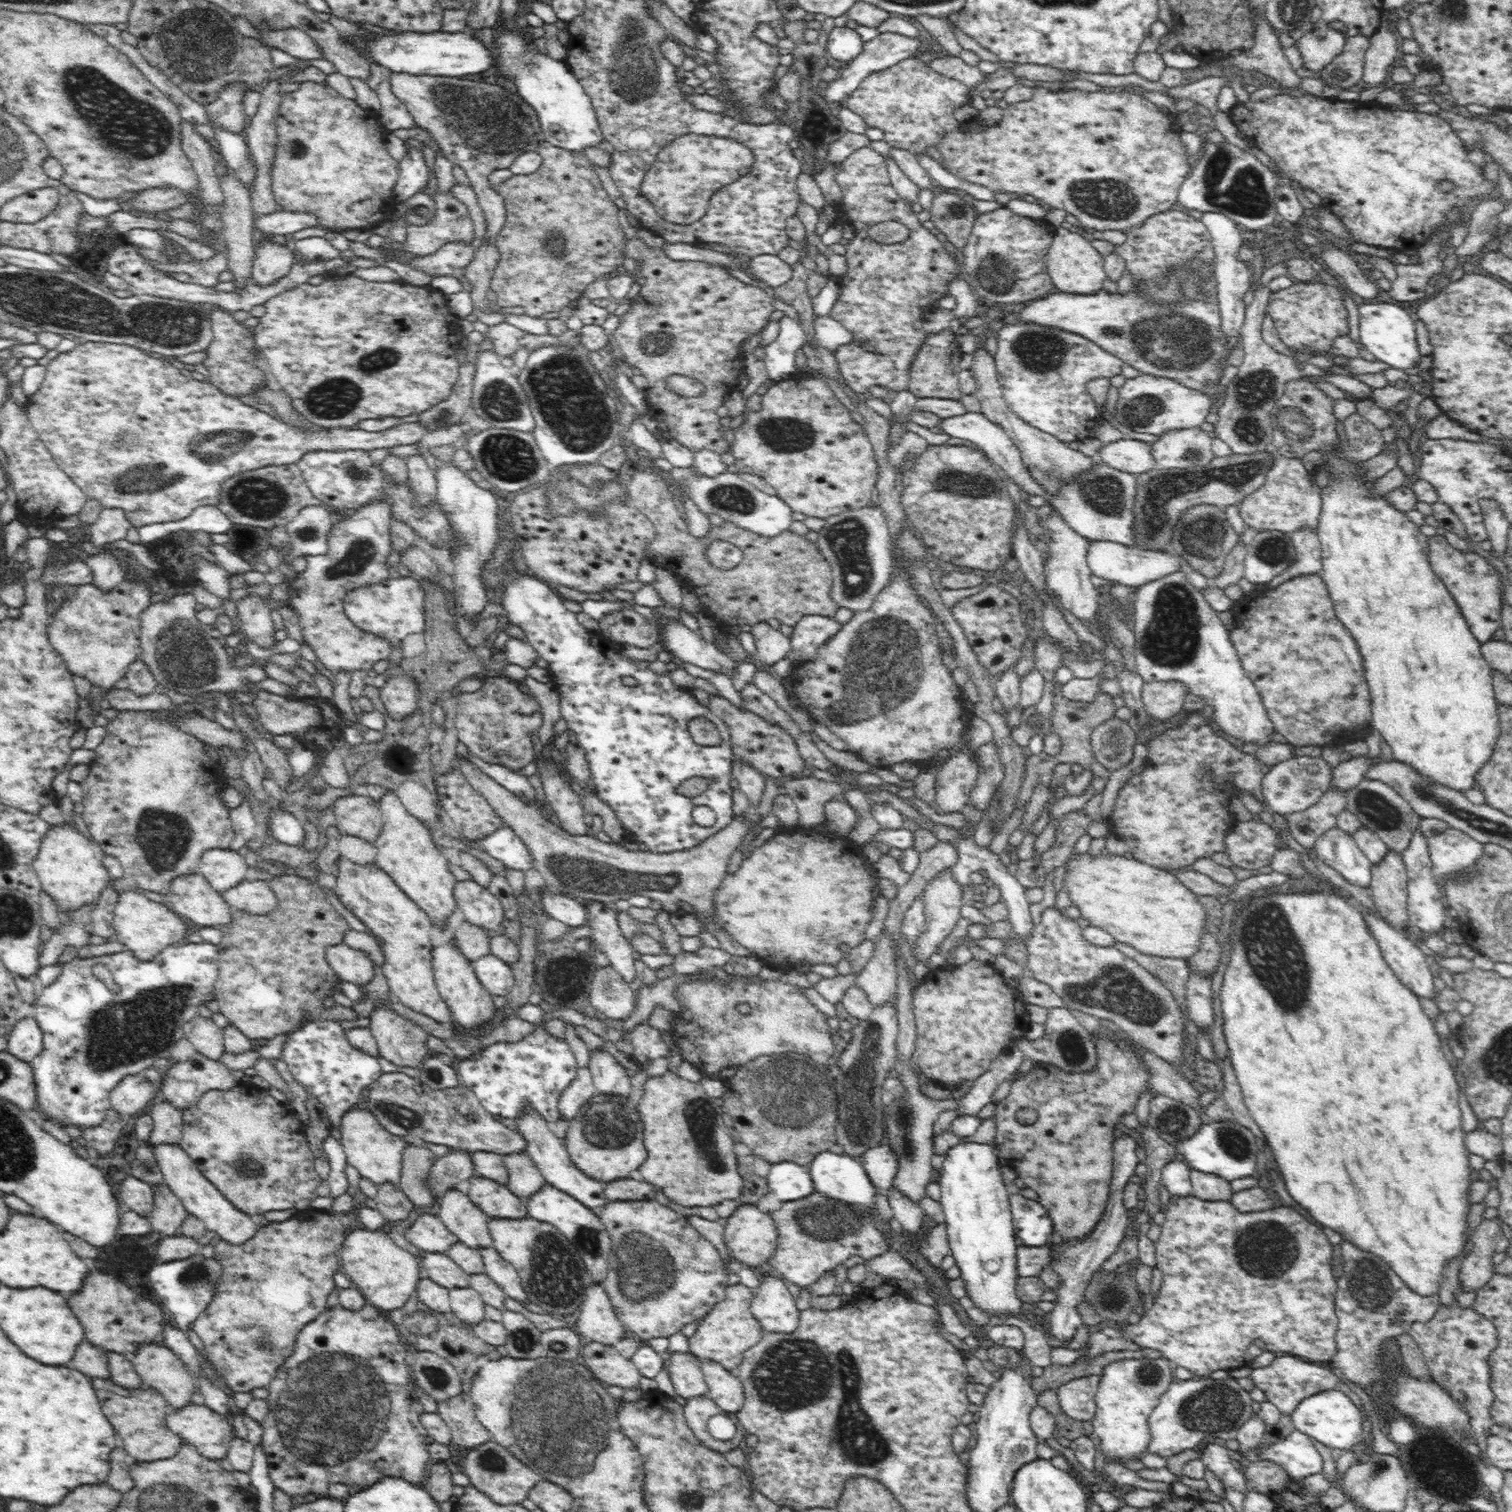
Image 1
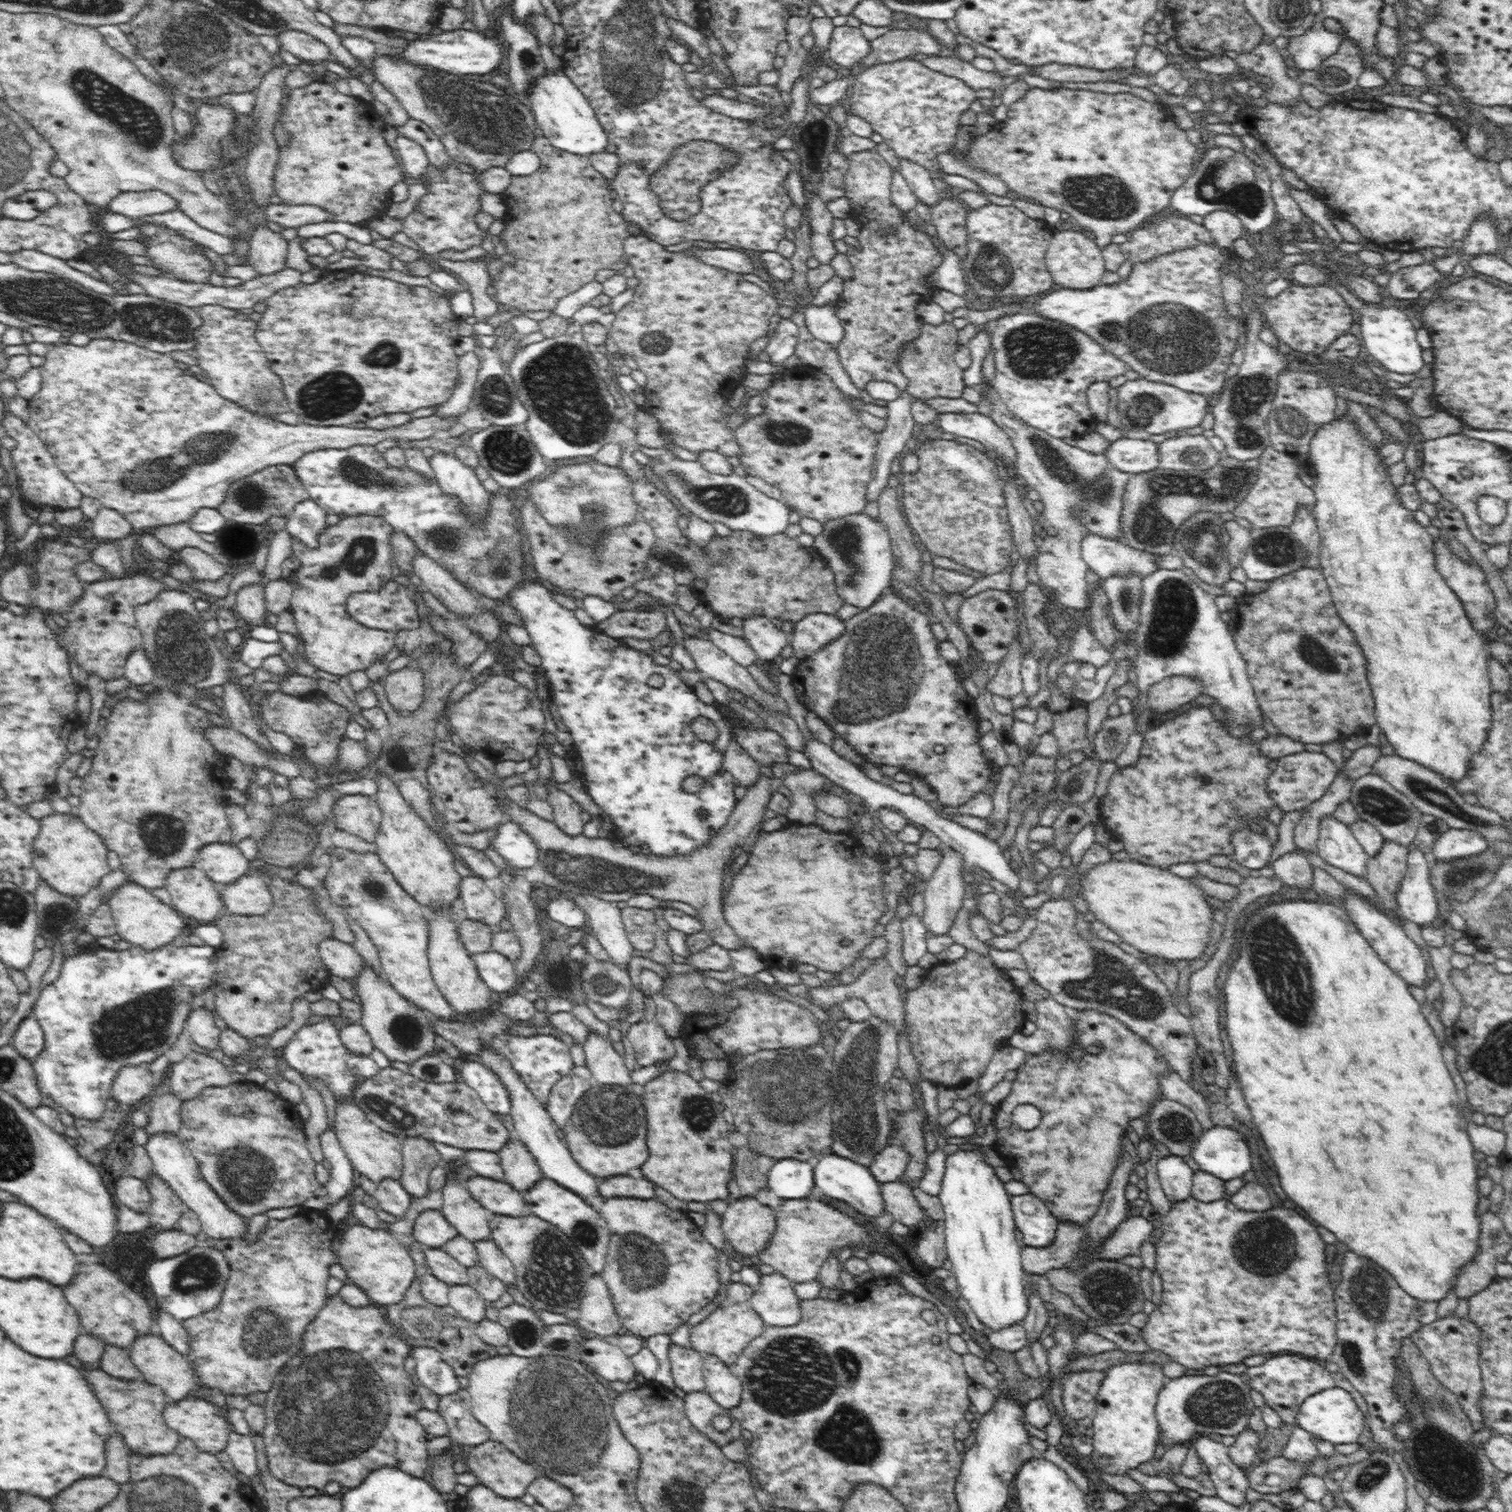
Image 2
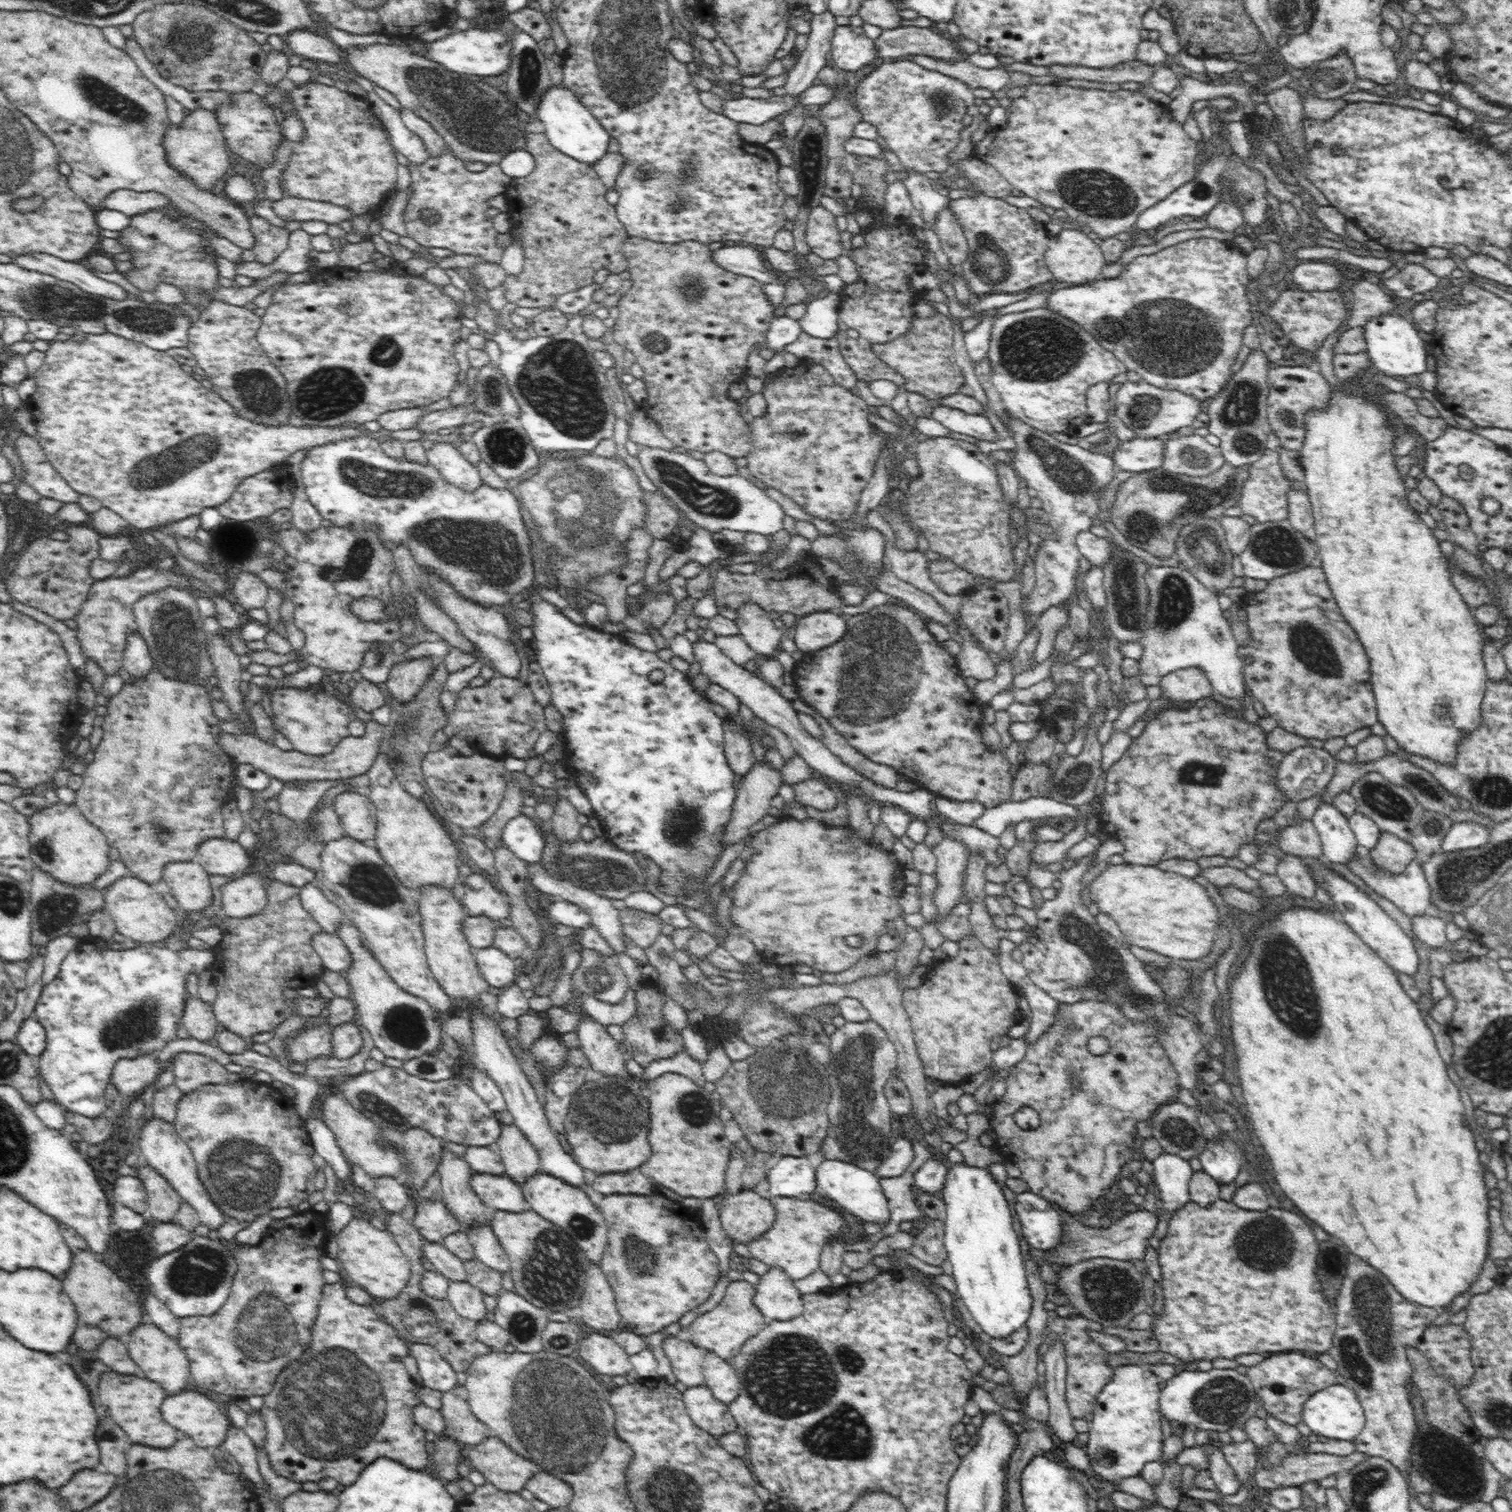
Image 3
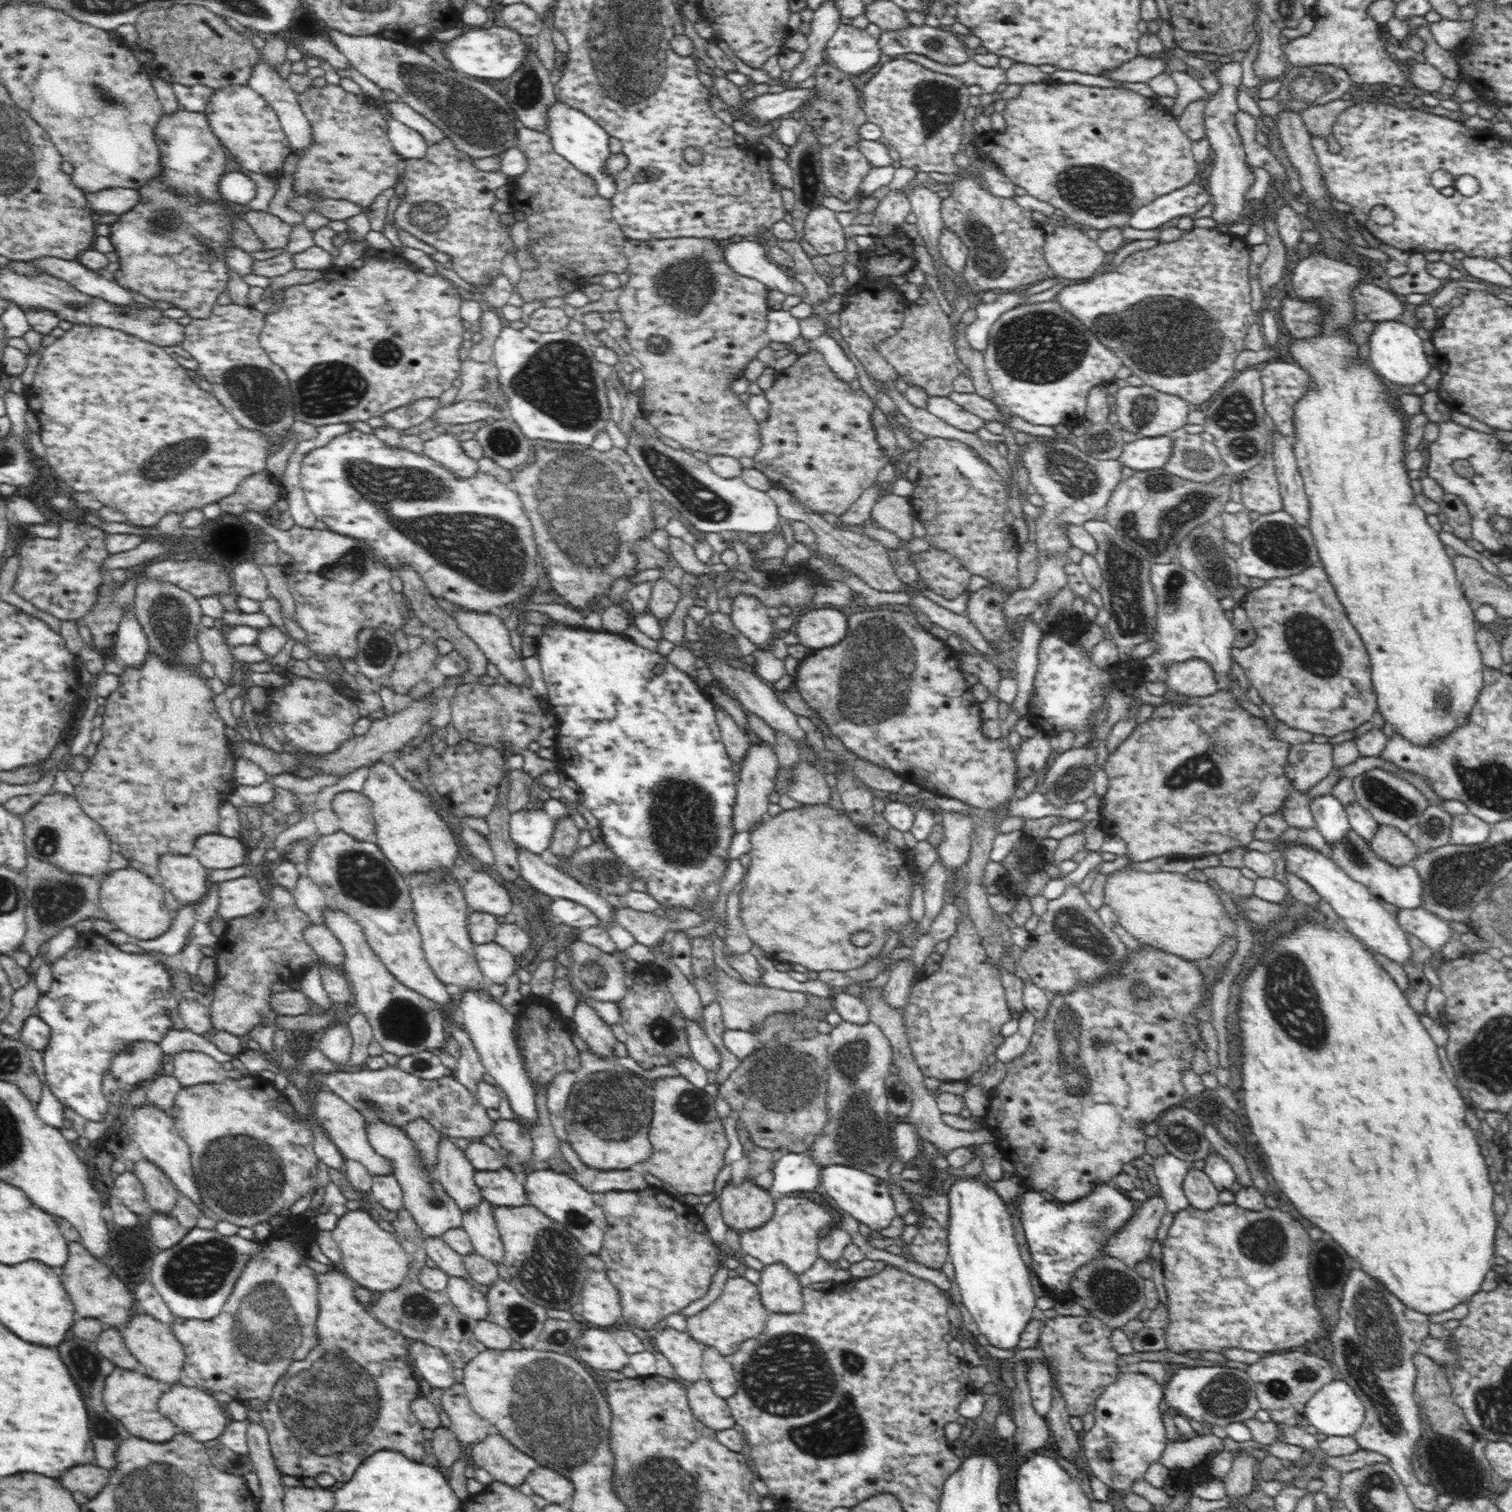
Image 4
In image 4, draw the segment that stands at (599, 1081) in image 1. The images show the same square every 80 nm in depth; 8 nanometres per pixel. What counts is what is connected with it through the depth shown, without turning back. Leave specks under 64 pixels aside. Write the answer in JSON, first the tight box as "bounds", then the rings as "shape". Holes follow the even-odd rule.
{"bounds":[570,998,618,1059],"shape":[[[580,998],[570,1024],[590,1047],[590,1053],[604,1059],[615,1056],[614,1046],[618,1041],[612,1033],[611,1025],[604,1022],[596,1010]]]}

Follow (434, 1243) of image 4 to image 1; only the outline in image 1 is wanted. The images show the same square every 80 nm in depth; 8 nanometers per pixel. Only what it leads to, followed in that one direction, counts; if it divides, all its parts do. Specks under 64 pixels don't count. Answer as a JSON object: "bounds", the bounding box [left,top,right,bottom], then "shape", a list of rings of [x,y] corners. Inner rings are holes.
{"bounds":[421,1253,469,1290],"shape":[[[445,1253],[421,1254],[422,1266],[428,1272],[428,1278],[448,1290],[469,1286],[469,1274],[464,1272]]]}

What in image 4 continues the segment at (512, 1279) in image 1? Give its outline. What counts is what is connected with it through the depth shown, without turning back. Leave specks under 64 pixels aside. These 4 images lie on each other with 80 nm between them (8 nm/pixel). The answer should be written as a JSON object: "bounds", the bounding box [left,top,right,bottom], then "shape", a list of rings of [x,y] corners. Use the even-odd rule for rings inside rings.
{"bounds":[462,1199,504,1264],"shape":[[[482,1199],[475,1207],[463,1212],[462,1228],[468,1233],[474,1250],[493,1264],[504,1264],[504,1249],[491,1204]]]}

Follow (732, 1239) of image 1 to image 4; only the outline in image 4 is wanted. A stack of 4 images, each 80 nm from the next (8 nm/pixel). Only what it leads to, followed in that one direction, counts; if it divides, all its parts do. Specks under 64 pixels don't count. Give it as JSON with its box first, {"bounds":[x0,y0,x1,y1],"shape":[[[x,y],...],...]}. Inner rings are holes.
{"bounds":[719,1179,775,1234],"shape":[[[744,1179],[738,1186],[729,1181],[719,1199],[725,1224],[737,1230],[738,1234],[762,1226],[775,1209],[774,1195],[750,1179]]]}

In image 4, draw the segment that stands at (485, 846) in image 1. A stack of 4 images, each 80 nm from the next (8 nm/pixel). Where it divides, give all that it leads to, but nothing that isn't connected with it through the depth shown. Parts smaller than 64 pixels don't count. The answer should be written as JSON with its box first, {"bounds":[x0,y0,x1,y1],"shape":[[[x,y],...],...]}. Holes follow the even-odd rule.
{"bounds":[508,793,575,855],"shape":[[[556,793],[543,796],[541,809],[524,808],[513,812],[508,822],[516,848],[539,855],[549,848],[558,818],[572,815],[575,811],[573,807],[566,807]]]}

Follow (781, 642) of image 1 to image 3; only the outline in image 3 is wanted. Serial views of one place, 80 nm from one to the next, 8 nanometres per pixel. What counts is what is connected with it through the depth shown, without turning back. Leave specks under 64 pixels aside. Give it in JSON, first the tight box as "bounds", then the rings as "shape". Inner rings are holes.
{"bounds":[735,603,782,656],"shape":[[[744,603],[736,610],[735,623],[740,630],[739,635],[744,638],[744,641],[750,646],[750,649],[756,654],[764,656],[775,656],[781,649],[782,632],[774,625],[774,621],[766,616],[766,611],[760,606],[752,603]]]}

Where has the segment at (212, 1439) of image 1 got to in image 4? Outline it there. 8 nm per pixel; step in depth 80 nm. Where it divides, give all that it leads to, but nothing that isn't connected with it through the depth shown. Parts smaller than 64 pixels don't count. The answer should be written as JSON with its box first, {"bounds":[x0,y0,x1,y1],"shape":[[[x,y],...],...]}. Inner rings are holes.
{"bounds":[158,1382,228,1444],"shape":[[[182,1382],[174,1383],[158,1401],[159,1411],[184,1433],[188,1433],[194,1440],[204,1444],[206,1441],[218,1439],[224,1432],[228,1420],[222,1410],[220,1401],[216,1401],[205,1389],[189,1387]]]}

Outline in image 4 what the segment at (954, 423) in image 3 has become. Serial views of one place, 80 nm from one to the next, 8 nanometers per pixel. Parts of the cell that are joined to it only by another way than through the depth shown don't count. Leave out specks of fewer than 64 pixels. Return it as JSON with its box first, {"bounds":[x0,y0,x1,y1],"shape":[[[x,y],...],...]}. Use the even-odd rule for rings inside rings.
{"bounds":[926,396,985,434],"shape":[[[929,396],[926,409],[958,430],[980,434],[985,424],[985,420],[966,411],[949,396]]]}

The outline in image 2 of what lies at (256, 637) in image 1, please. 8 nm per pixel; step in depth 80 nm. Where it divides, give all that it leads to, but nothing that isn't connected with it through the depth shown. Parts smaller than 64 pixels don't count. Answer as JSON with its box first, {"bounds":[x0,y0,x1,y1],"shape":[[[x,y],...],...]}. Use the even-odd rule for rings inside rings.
{"bounds":[234,584,270,630],"shape":[[[260,584],[244,586],[237,591],[234,604],[234,612],[240,614],[242,620],[246,620],[245,628],[250,630],[252,626],[266,626],[270,620],[265,620],[267,611],[265,587]]]}

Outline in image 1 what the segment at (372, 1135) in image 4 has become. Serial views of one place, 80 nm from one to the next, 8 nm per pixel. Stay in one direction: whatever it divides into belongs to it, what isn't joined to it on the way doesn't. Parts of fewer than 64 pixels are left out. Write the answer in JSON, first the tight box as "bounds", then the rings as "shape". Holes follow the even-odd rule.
{"bounds":[404,1215,457,1254],"shape":[[[420,1215],[404,1232],[408,1242],[418,1247],[423,1254],[446,1252],[457,1242],[456,1235],[444,1226],[436,1215]]]}

